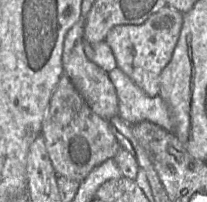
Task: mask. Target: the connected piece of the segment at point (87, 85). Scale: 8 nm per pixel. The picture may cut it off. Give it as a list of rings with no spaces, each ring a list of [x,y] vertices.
[[[81,17],[65,36],[62,53],[64,75],[69,77],[89,107],[102,119],[109,121],[112,117],[119,115],[118,97],[108,73],[90,61],[84,52],[83,31],[85,21],[86,18]]]

